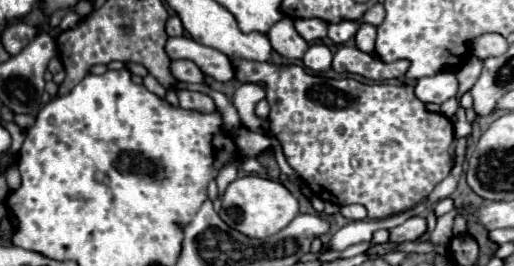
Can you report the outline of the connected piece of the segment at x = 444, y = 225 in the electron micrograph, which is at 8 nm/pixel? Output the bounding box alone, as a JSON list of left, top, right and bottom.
[430,209,458,243]

